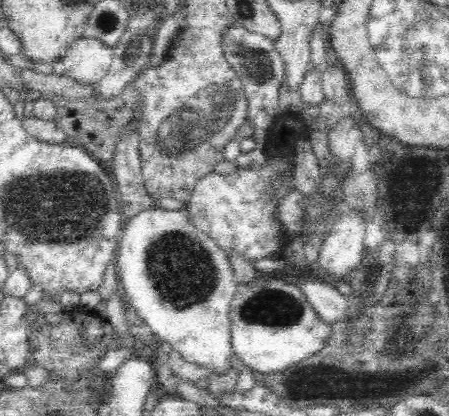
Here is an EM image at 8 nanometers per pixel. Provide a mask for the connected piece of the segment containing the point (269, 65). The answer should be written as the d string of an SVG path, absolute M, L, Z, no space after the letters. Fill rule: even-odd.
M237 22L224 30L221 46L226 61L240 79L247 95L247 115L253 125L251 137L256 142L256 147L252 151L241 152L235 161L242 169L258 169L266 163L268 131L276 122L276 115L280 111L279 91L280 85L285 81L285 65L278 50L274 48L273 41L260 33L247 30Z

